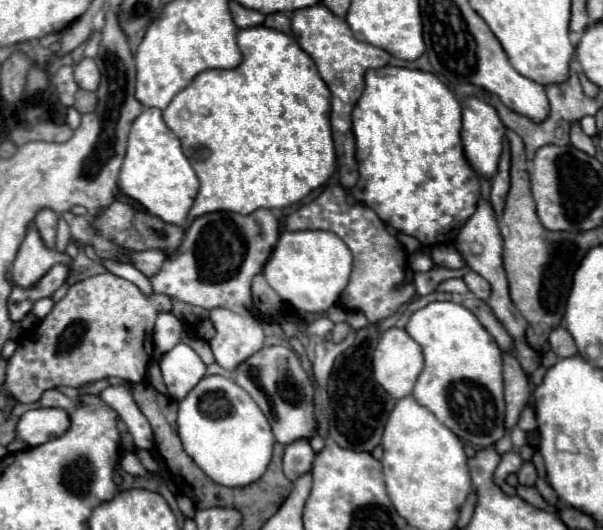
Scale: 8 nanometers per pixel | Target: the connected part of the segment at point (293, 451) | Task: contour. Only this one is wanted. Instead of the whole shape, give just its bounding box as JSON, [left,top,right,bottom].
[284,440,314,482]

